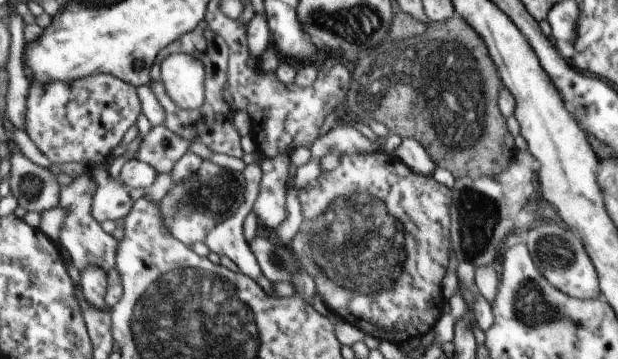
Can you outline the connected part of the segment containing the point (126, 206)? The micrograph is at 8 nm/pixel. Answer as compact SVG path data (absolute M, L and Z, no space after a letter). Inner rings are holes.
M110 161L98 163L90 168L89 174L97 183L97 193L94 197L92 214L97 221L119 221L125 219L134 206L129 190L120 178L112 178L108 173Z

